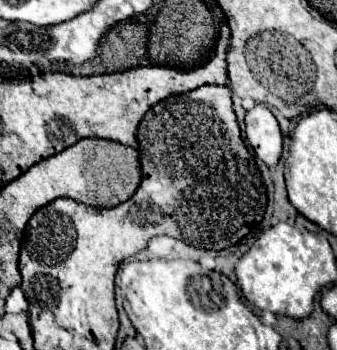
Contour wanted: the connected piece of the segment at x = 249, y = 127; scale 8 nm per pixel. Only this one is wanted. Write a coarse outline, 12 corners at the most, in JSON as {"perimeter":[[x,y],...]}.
{"perimeter":[[265,105],[247,111],[245,135],[257,157],[275,167],[281,129]]}

